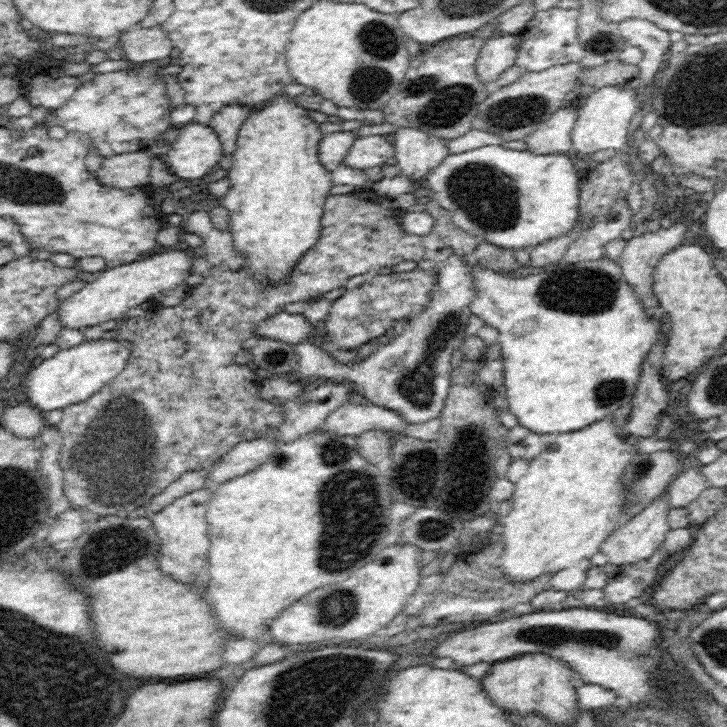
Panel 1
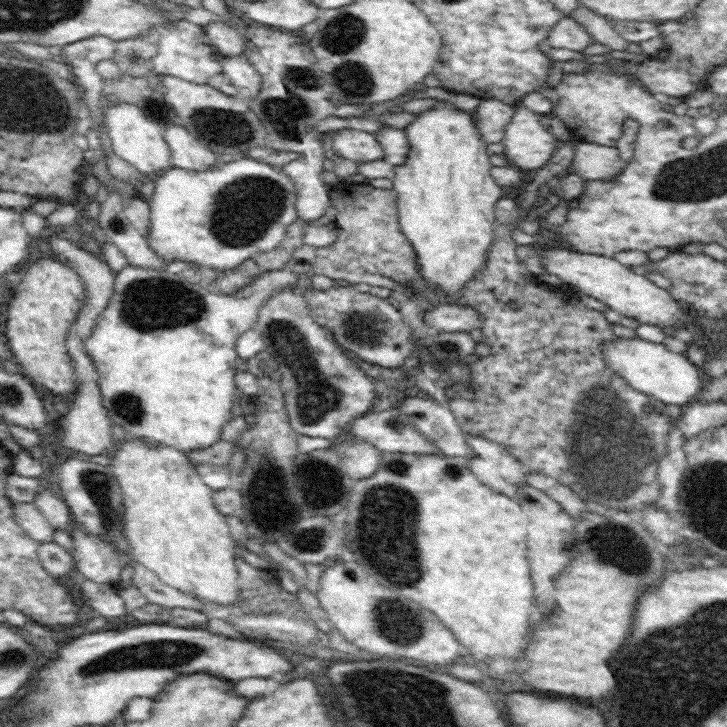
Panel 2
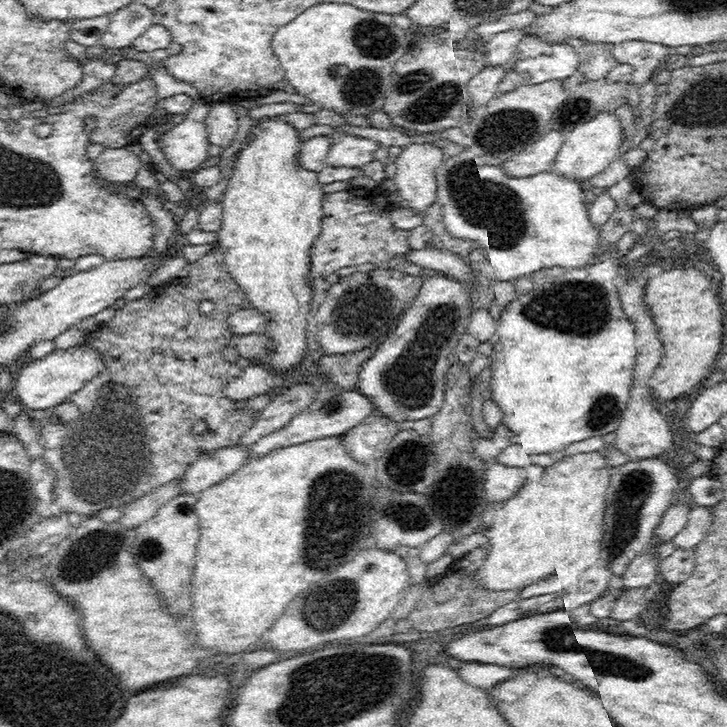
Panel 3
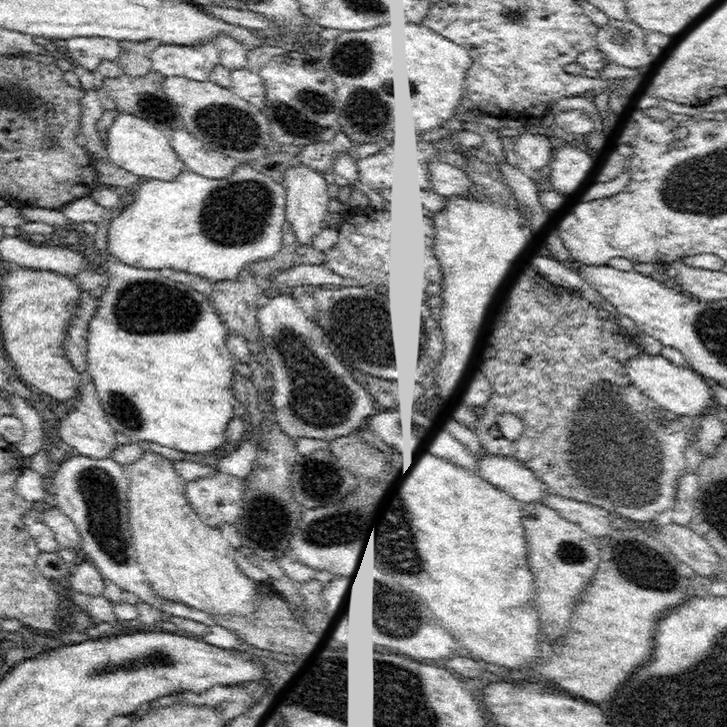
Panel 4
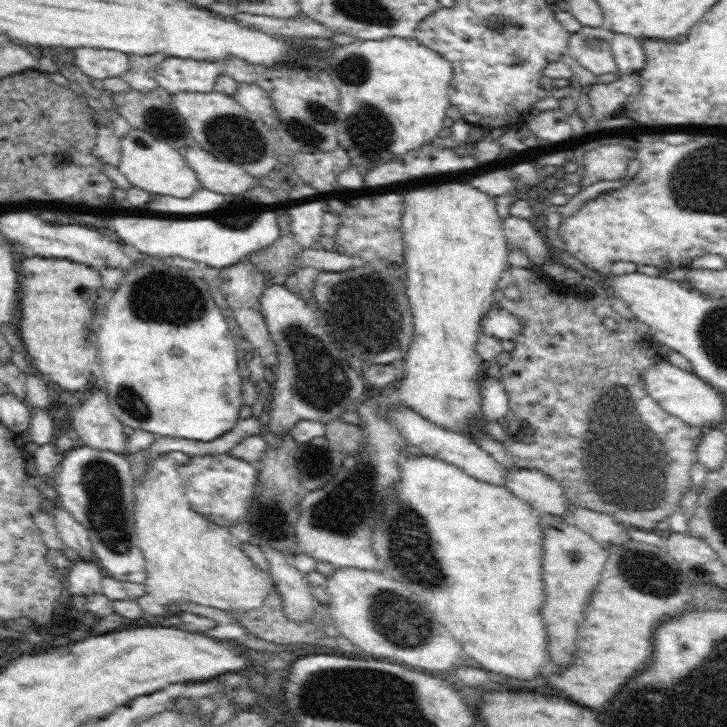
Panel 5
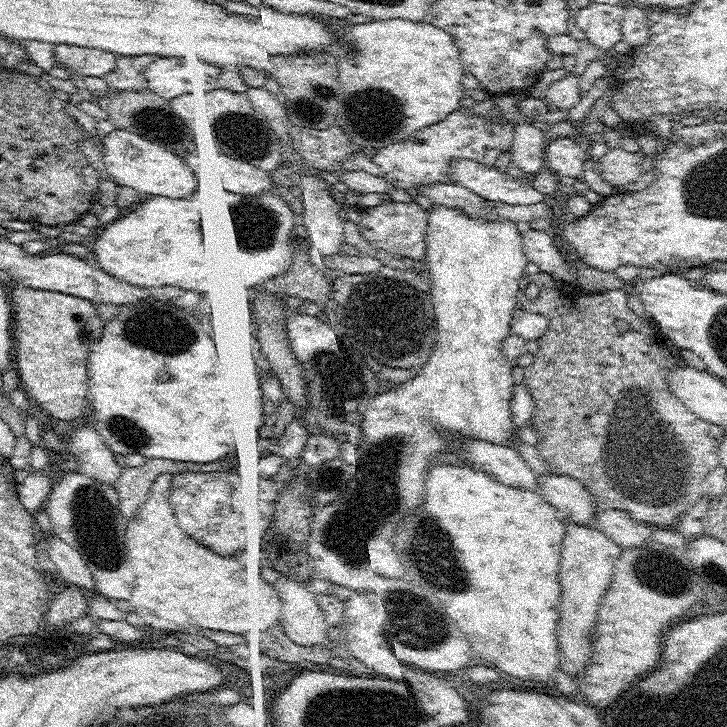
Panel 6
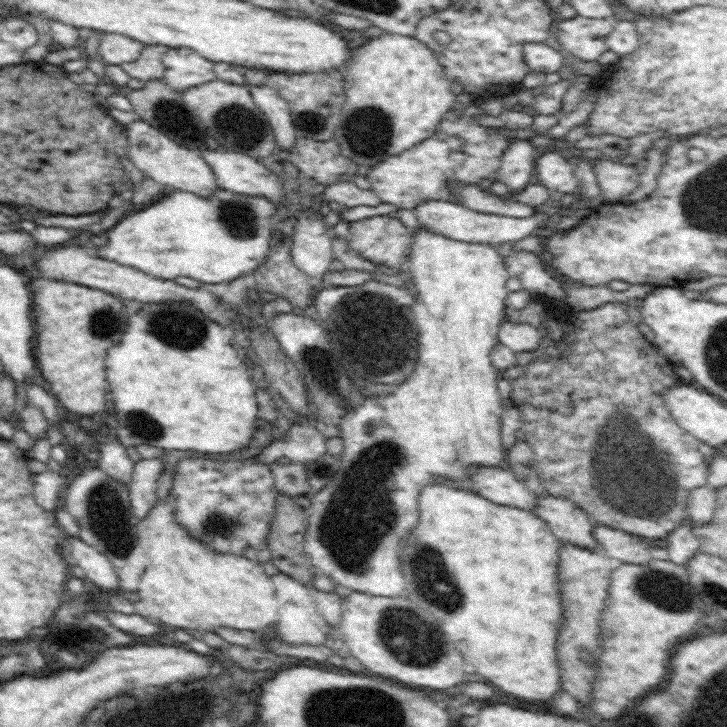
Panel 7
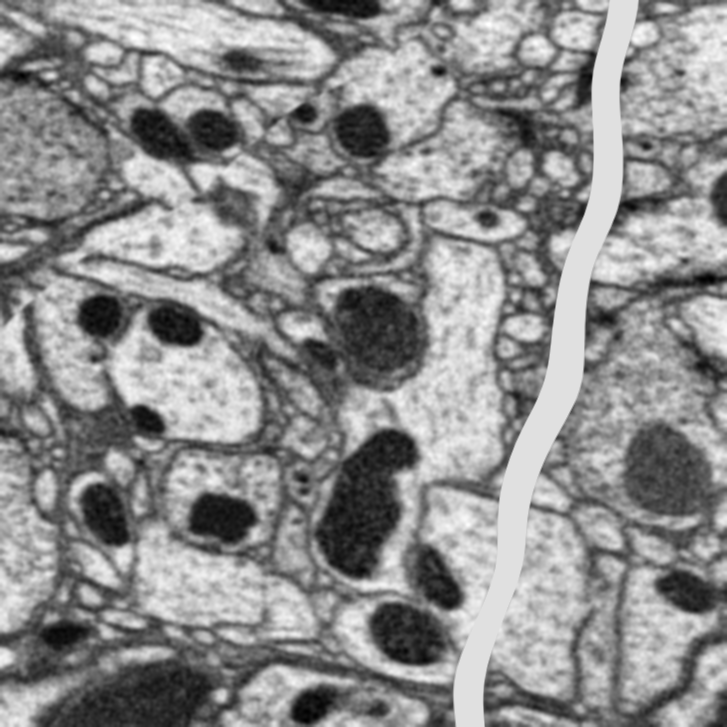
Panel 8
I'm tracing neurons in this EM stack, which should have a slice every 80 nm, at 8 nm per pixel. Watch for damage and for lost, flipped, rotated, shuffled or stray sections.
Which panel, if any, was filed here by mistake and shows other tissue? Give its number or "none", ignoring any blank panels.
none

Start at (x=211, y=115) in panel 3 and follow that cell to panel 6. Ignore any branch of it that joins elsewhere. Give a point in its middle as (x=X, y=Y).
(x=528, y=149)

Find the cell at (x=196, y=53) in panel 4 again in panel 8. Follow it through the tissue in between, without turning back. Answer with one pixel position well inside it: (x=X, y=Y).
(x=158, y=75)

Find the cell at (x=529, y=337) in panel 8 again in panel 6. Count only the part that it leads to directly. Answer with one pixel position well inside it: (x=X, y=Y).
(x=529, y=325)

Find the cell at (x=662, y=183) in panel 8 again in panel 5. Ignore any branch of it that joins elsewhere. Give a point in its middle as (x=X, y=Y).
(x=610, y=162)

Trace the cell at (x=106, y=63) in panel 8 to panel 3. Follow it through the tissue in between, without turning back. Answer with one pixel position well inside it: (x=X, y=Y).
(x=645, y=58)

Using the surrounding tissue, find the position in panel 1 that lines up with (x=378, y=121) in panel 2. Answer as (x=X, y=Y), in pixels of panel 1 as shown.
(x=342, y=131)

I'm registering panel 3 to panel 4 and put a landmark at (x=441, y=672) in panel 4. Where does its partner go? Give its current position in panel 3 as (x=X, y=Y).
(x=279, y=670)

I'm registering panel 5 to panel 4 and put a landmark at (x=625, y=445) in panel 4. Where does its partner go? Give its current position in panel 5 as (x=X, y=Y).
(x=630, y=449)

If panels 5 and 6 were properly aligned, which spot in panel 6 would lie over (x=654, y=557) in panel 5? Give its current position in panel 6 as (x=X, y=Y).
(x=664, y=551)

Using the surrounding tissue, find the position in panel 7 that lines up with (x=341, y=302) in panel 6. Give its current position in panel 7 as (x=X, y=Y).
(x=323, y=314)

